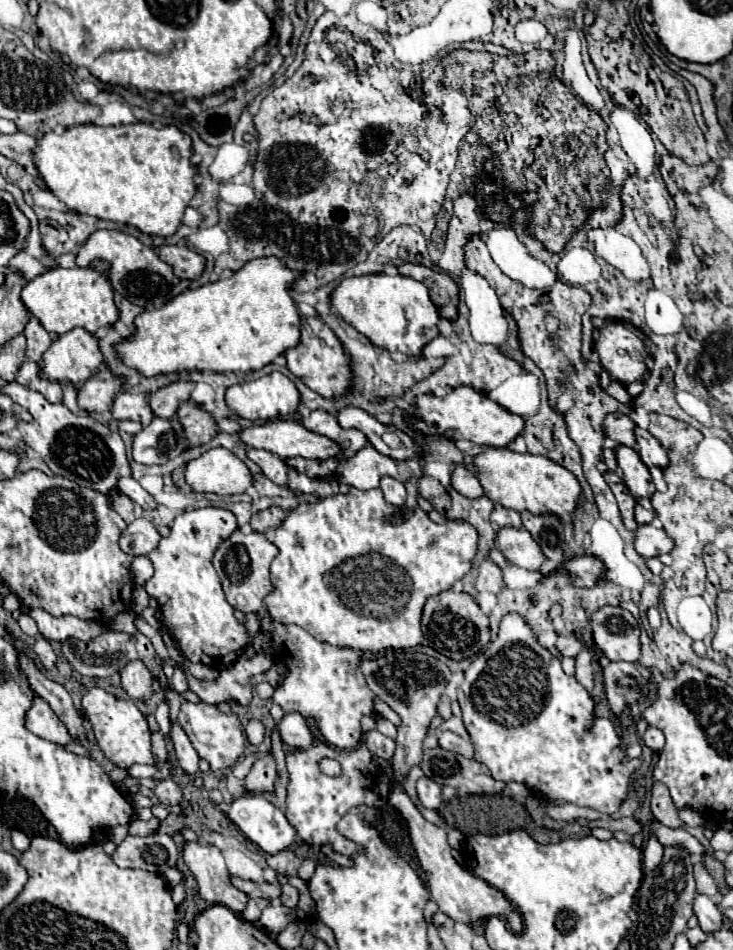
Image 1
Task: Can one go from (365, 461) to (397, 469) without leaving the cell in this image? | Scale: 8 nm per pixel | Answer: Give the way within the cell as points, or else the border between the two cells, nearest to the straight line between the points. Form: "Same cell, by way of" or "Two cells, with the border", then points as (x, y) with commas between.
Same cell, by way of (382, 461)

